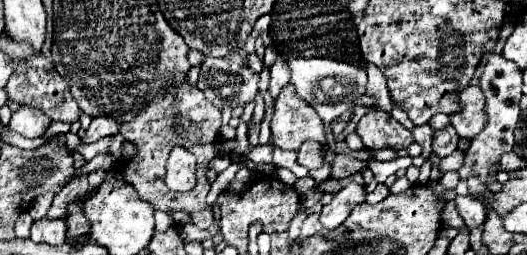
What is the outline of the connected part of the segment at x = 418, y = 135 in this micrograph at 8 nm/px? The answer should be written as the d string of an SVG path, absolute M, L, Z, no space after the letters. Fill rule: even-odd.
M425 123L425 125L419 125L419 127L413 127L413 139L423 147L423 157L427 159L429 153L431 153L431 137L433 137L433 129Z

